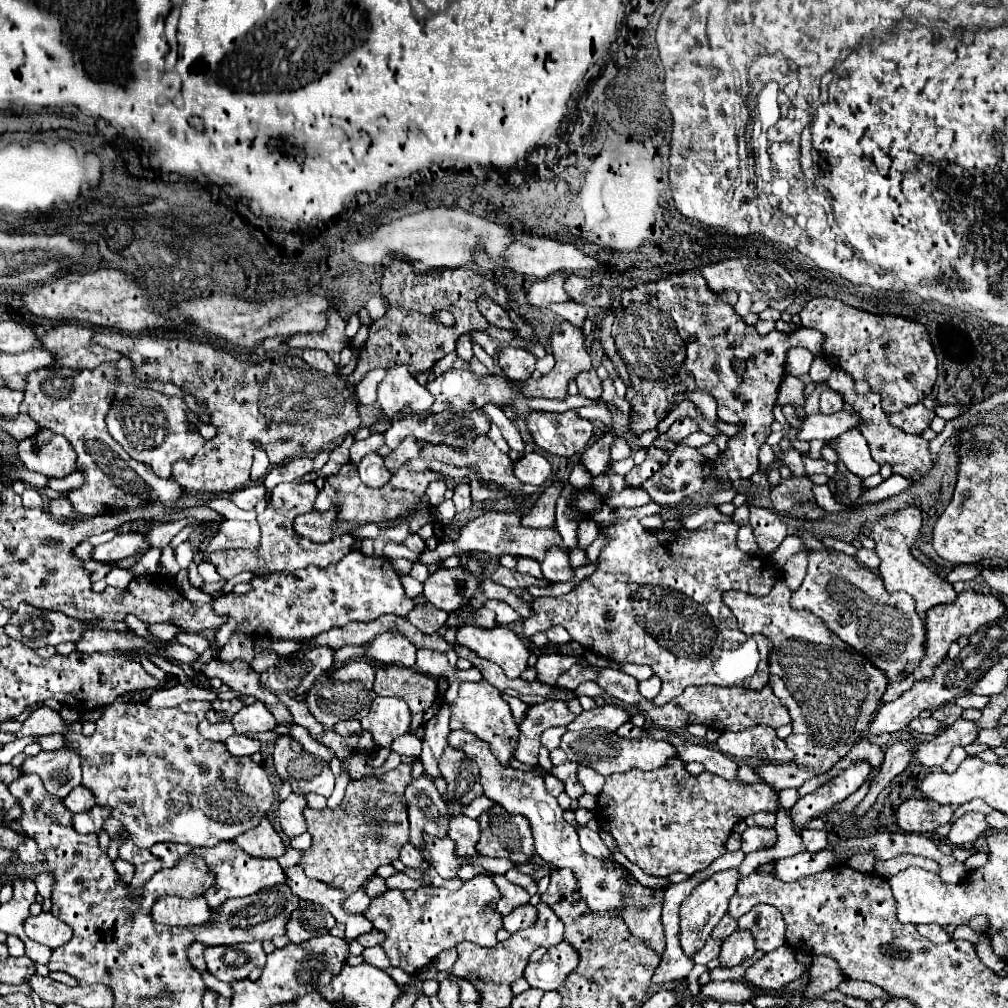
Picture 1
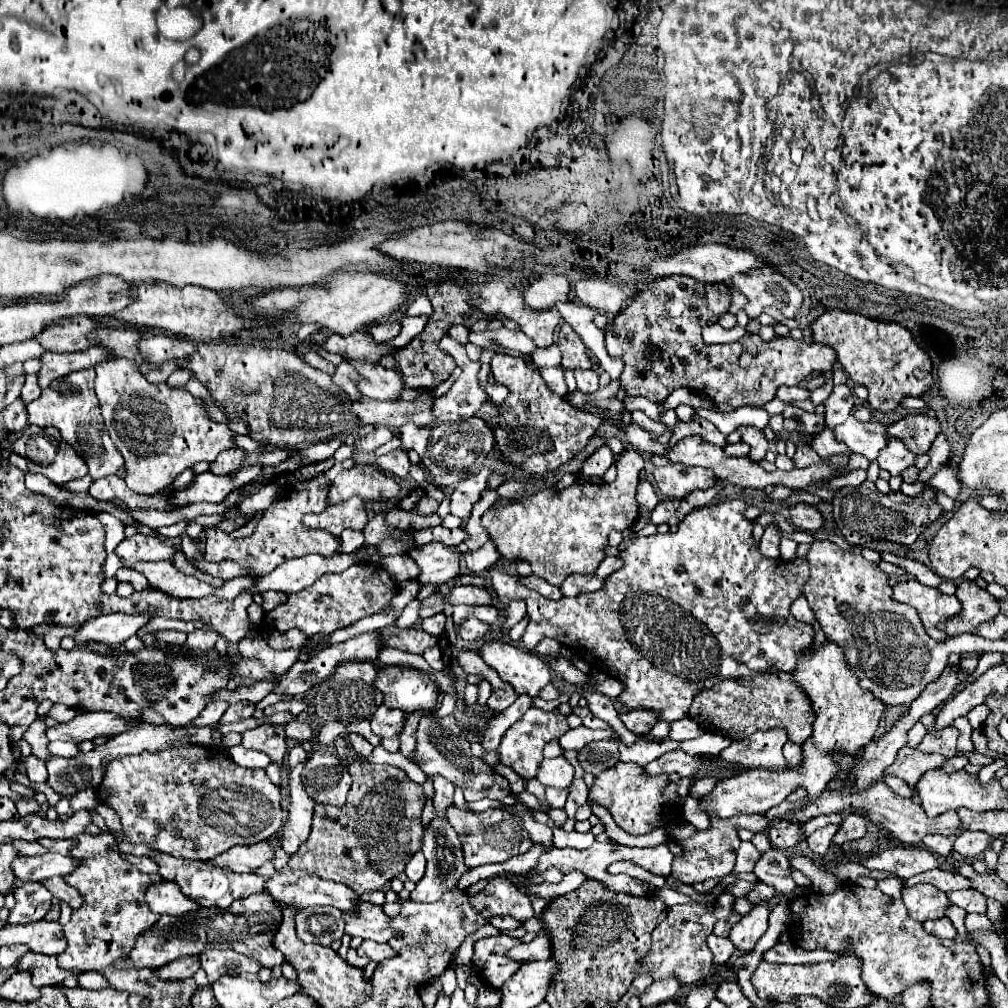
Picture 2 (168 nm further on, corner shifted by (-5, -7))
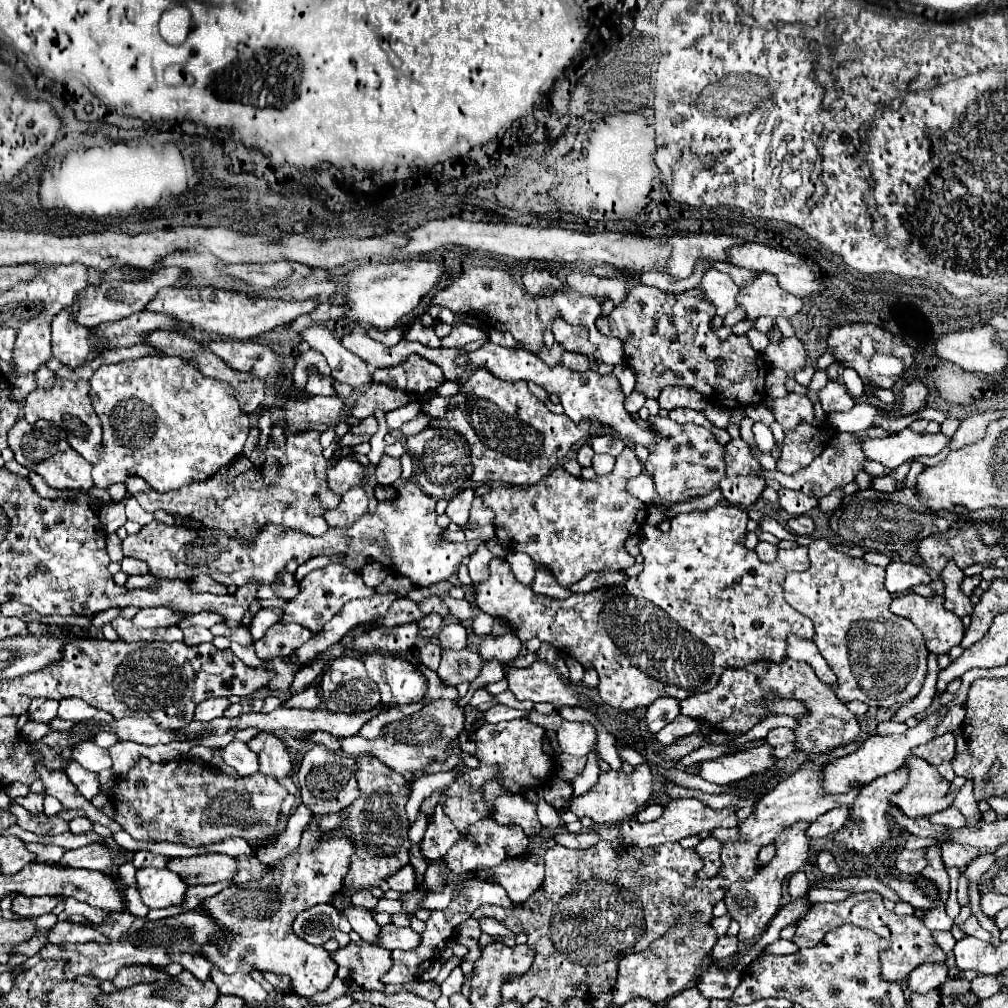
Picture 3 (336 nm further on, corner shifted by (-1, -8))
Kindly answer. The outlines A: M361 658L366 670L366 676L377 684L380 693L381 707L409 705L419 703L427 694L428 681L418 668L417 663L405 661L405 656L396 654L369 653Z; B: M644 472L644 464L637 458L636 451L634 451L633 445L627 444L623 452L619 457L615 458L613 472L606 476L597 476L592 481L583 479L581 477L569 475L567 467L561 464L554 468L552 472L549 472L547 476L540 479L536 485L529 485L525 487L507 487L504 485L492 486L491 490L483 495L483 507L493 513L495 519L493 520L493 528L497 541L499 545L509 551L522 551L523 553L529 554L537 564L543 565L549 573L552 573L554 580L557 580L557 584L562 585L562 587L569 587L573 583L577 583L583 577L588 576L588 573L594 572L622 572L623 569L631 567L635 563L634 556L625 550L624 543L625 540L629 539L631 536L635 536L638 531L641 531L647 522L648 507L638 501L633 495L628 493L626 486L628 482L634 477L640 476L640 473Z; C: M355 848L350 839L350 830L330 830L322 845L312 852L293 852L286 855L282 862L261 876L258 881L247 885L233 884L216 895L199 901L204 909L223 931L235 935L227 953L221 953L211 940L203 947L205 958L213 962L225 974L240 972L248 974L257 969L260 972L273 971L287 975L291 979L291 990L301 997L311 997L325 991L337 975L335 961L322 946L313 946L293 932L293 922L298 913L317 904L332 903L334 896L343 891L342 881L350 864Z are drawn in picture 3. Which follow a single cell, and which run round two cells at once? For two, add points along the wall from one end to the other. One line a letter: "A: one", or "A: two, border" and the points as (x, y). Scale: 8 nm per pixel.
A: one
B: one
C: one

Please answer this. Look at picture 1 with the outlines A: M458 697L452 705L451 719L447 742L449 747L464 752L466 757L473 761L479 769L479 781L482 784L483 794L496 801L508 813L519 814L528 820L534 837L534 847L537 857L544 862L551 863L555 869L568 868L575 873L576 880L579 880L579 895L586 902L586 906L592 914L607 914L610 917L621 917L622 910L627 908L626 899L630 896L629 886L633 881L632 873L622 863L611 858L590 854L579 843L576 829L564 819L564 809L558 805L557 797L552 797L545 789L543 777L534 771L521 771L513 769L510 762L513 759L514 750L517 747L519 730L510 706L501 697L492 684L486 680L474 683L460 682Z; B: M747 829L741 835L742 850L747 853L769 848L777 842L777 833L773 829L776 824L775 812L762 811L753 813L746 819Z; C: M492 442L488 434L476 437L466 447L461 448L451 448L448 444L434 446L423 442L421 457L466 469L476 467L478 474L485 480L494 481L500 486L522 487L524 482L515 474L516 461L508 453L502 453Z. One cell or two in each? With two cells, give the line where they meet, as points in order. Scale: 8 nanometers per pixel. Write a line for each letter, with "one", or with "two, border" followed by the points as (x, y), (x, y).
A: two, border (451, 730), (466, 728), (473, 732), (486, 742), (491, 752), (503, 766), (510, 767)
B: two, border (747, 826), (769, 826), (772, 829)
C: one

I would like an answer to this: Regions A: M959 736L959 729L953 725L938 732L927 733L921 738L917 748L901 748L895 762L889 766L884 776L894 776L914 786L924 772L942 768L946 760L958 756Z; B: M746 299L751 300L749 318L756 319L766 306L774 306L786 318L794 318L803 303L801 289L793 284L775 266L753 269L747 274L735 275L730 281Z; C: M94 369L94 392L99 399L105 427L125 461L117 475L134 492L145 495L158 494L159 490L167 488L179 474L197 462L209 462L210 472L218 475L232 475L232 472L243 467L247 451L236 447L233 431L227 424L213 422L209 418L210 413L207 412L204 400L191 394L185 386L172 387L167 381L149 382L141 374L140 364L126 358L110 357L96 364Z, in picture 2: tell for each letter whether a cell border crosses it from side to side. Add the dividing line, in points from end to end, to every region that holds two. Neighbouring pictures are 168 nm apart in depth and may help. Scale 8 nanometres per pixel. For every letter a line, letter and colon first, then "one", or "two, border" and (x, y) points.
A: two, border (916, 749), (928, 753), (940, 753), (947, 759)
B: one
C: two, border (235, 447), (222, 451), (210, 463)

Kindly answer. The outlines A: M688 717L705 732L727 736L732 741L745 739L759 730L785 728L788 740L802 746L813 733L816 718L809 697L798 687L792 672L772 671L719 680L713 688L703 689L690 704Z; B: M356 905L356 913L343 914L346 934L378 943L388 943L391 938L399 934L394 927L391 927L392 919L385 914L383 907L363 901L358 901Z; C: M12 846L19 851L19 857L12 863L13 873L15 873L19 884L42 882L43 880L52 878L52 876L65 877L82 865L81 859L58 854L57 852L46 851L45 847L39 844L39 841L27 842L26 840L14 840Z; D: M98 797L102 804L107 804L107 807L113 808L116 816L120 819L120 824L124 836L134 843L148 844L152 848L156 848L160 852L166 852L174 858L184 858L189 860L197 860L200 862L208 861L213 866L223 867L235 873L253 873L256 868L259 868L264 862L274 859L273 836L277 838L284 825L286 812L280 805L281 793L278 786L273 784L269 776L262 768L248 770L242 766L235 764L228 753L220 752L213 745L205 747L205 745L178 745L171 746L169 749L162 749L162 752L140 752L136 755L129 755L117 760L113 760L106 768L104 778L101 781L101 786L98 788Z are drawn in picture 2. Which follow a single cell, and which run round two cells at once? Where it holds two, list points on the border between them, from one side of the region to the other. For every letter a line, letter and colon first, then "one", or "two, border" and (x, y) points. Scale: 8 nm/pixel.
A: one
B: one
C: two, border (46, 852), (31, 856), (19, 855)
D: two, border (270, 841), (263, 840), (256, 843), (236, 845), (207, 860)

